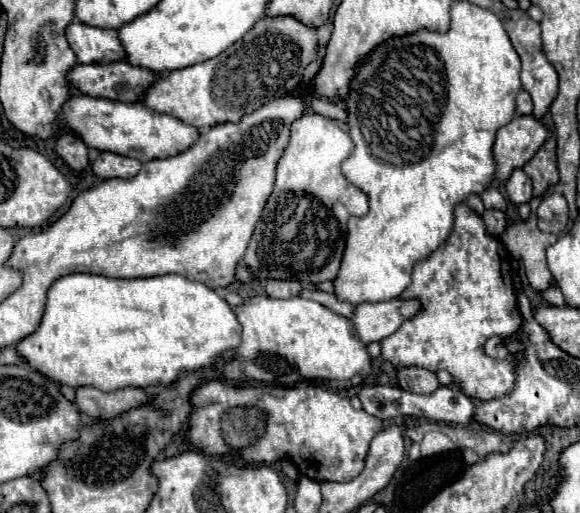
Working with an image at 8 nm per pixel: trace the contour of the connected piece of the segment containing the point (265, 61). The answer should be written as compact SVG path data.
M261 17L255 27L251 27L243 39L233 43L227 51L221 55L207 59L203 63L195 63L191 67L183 67L177 71L169 71L167 79L159 83L159 87L151 87L147 91L147 107L155 107L155 111L167 111L169 115L175 115L183 123L191 123L193 127L211 127L217 123L227 121L239 121L243 115L259 109L265 103L271 103L291 89L299 85L301 81L301 61L303 71L313 61L317 53L317 29L301 23L295 17Z

